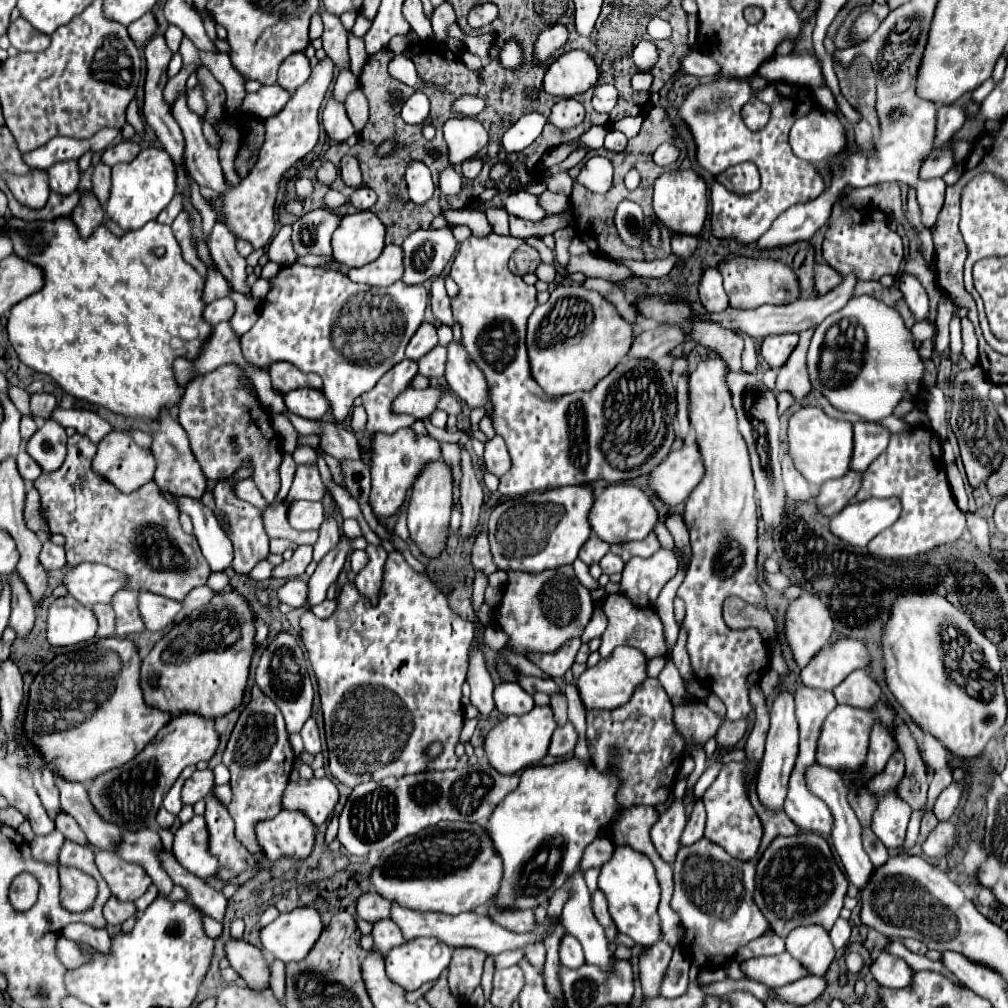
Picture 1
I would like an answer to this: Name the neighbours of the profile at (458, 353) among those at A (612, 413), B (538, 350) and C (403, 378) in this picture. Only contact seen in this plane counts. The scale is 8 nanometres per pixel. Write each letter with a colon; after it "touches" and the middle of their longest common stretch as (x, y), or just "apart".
A: touches (478, 369)
B: apart
C: apart

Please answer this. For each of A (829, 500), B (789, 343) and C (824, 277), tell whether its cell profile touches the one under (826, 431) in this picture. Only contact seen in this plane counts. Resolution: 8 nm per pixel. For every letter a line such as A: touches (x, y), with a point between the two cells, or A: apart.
A: touches (834, 478)
B: apart
C: apart

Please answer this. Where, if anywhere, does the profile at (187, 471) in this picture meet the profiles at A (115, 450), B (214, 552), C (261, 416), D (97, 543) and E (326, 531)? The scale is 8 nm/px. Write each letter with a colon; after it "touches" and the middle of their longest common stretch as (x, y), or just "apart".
A: touches (156, 462)
B: touches (186, 495)
C: touches (190, 447)
D: touches (158, 485)
E: apart

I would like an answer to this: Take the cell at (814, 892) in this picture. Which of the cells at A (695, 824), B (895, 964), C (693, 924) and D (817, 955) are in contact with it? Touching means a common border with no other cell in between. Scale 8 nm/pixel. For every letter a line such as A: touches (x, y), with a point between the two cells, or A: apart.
A: apart
B: apart
C: touches (760, 910)
D: touches (807, 925)

